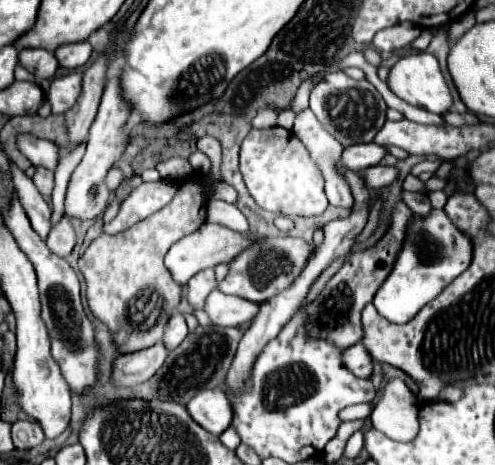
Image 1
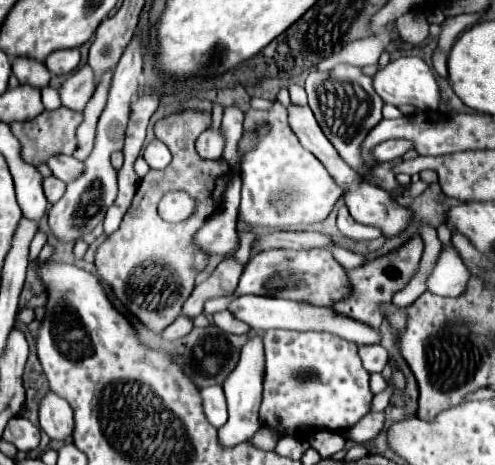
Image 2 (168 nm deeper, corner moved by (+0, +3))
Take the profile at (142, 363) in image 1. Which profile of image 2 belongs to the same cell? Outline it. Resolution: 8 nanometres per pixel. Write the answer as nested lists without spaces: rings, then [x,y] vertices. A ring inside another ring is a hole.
[[[179,316],[171,326],[167,326],[167,328],[161,332],[161,338],[163,338],[163,340],[177,340],[177,338],[183,338],[185,334],[189,334],[191,328],[193,328],[191,320],[185,318],[185,316]]]

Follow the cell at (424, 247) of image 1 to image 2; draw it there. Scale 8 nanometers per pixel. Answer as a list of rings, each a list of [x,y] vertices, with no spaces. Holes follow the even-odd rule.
[[[453,244],[443,246],[441,254],[427,276],[427,290],[437,296],[457,296],[465,290],[469,270],[465,268]]]

